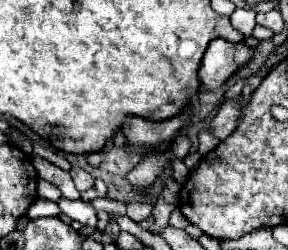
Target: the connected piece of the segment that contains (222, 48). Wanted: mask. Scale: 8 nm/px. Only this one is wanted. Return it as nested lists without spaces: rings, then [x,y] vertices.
[[[223,38],[213,40],[203,56],[199,78],[207,90],[221,88],[239,68],[243,68],[253,56],[253,48],[249,48],[245,42],[231,44]]]

